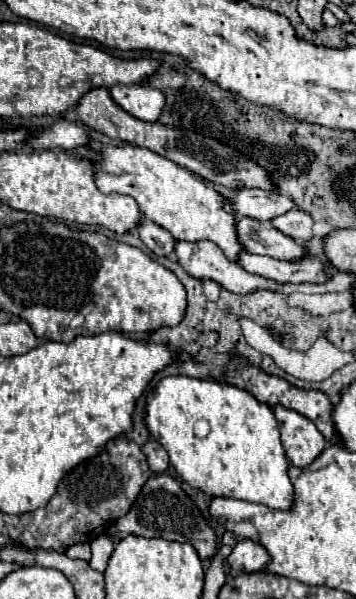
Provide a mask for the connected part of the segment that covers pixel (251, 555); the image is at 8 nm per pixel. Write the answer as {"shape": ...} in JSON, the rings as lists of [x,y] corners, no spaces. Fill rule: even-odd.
{"shape":[[[253,540],[237,542],[233,552],[227,558],[229,568],[235,572],[259,572],[269,562],[271,562],[271,556],[267,554],[267,550]]]}

